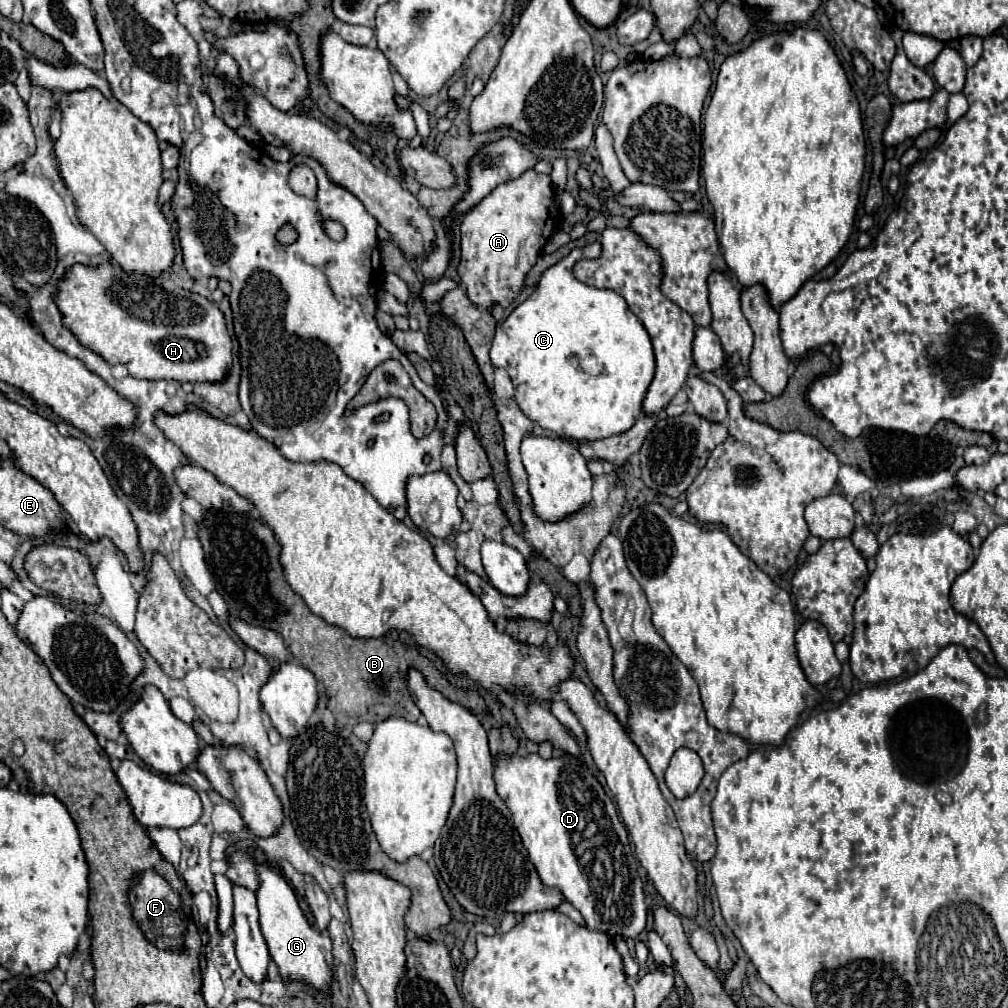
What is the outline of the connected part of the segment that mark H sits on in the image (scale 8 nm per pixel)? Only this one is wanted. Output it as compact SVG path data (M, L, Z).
M105 263L105 265L99 265L97 269L89 269L85 265L73 265L71 271L65 275L65 279L59 283L59 289L55 293L55 301L57 301L57 307L59 311L63 313L63 321L65 325L77 335L77 339L93 349L95 353L99 353L105 361L109 361L111 365L117 365L117 363L123 363L129 373L137 379L173 379L173 381L189 381L189 383L213 383L213 381L223 381L233 365L233 341L231 341L231 335L227 331L227 323L225 323L225 315L219 311L219 307L215 303L211 303L209 299L201 297L201 295L195 295L195 293L189 293L181 287L177 287L173 281L163 281L163 275L157 277L157 279L149 279L145 275L127 275L121 267L113 265L113 263Z

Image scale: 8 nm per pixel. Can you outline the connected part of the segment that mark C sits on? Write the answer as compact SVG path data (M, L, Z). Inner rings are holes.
M595 241L591 245L585 245L583 249L573 249L565 259L561 259L557 265L549 267L541 275L541 279L537 283L537 289L519 307L513 309L513 313L505 319L505 323L501 323L497 327L497 333L495 333L493 345L491 345L491 361L493 361L495 367L505 367L507 369L507 373L509 373L513 385L515 385L515 401L521 407L521 411L527 417L531 417L533 423L541 425L545 431L553 431L561 439L569 439L569 441L597 441L597 439L607 439L607 437L613 437L613 435L623 435L625 431L629 431L643 413L643 399L647 395L647 389L649 389L649 385L653 381L653 373L655 373L655 359L653 359L651 339L649 339L645 327L641 325L641 321L627 307L625 299L621 295L617 295L615 291L585 287L585 283L577 281L575 275L567 269L567 267L573 267L579 259L593 259L593 257L599 257L599 253L601 253L601 243Z

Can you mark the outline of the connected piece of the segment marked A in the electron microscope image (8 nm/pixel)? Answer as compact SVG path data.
M525 171L519 179L509 181L493 189L473 211L469 211L461 221L461 261L457 267L457 273L461 277L461 283L467 289L467 297L473 305L481 305L485 309L491 309L493 305L499 305L501 309L509 307L511 301L519 295L519 291L525 287L525 277L529 269L535 265L543 245L551 237L555 229L555 197L551 187L551 177L541 175L537 171Z

